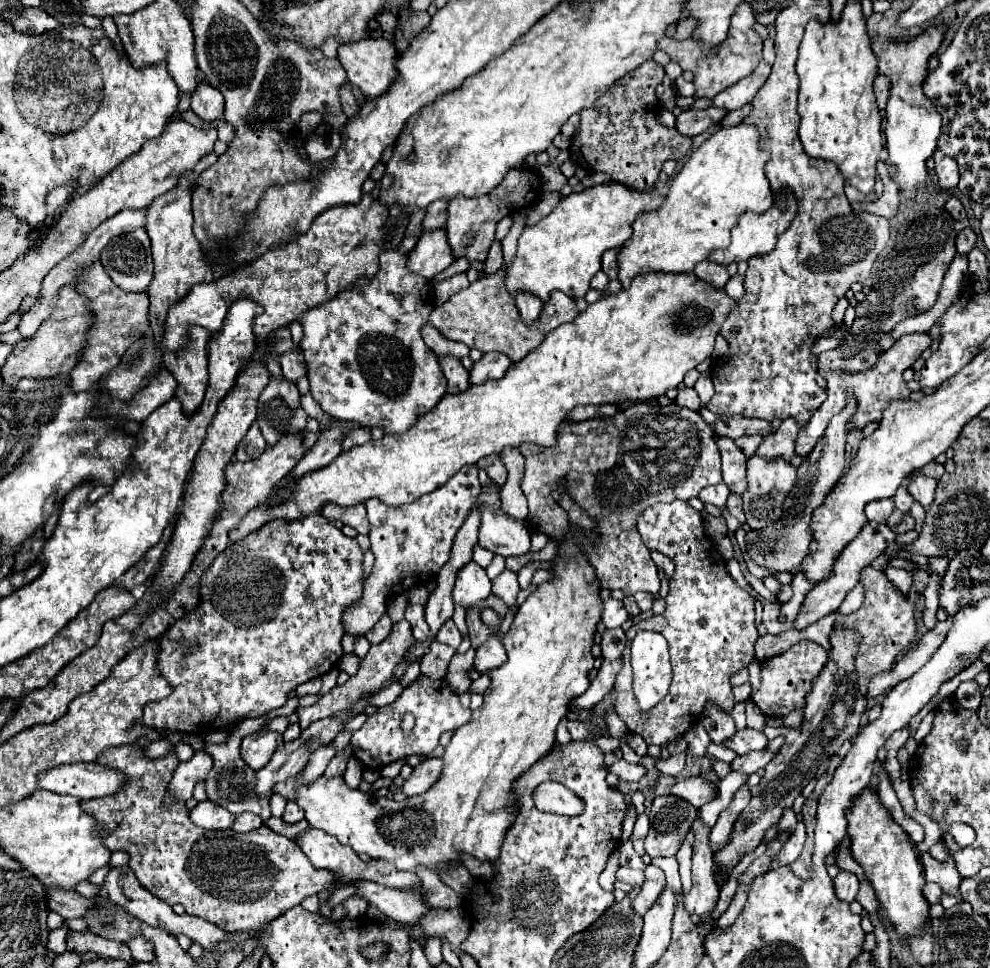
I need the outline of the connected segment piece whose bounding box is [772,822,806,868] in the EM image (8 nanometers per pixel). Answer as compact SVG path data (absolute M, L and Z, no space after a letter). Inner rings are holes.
M798 822L798 826L796 826L794 834L790 836L790 840L784 844L780 854L772 860L772 868L792 864L800 856L802 848L804 848L804 840L806 840L806 828L804 828L804 822Z

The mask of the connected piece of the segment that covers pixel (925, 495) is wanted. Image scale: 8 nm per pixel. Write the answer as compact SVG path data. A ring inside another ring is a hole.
M914 470L908 476L908 492L914 496L916 502L920 502L924 508L928 508L934 500L934 490L936 490L936 480L930 476L924 476L920 470Z

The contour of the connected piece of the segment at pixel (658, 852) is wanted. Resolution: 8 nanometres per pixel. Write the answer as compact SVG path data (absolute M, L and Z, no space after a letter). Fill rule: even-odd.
M658 796L648 812L650 832L644 840L644 850L648 856L674 856L690 832L692 822L698 816L698 808L684 798Z

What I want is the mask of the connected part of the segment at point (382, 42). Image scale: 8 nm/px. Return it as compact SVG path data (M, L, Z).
M364 38L360 42L348 42L340 44L338 48L338 60L344 66L348 74L348 82L352 86L358 86L366 98L378 98L384 92L388 92L390 84L398 80L398 70L396 70L396 48L390 40L386 38Z

